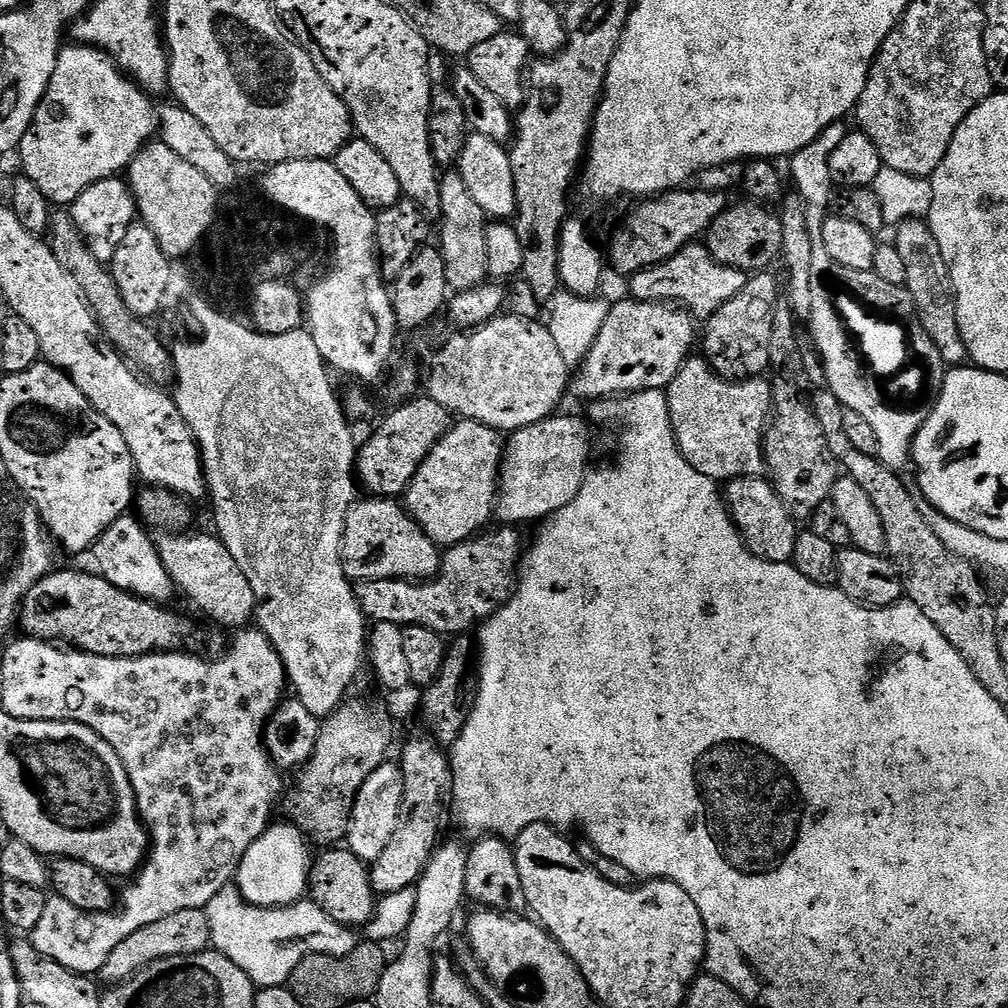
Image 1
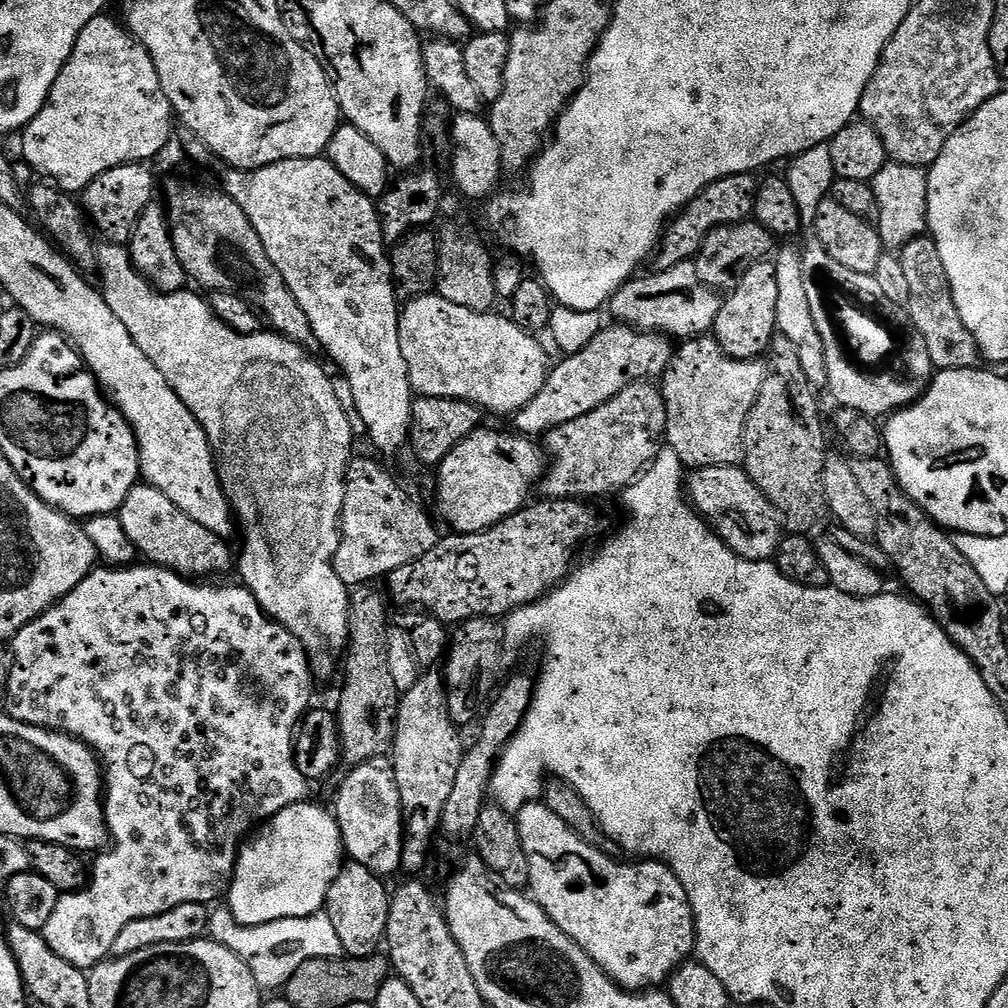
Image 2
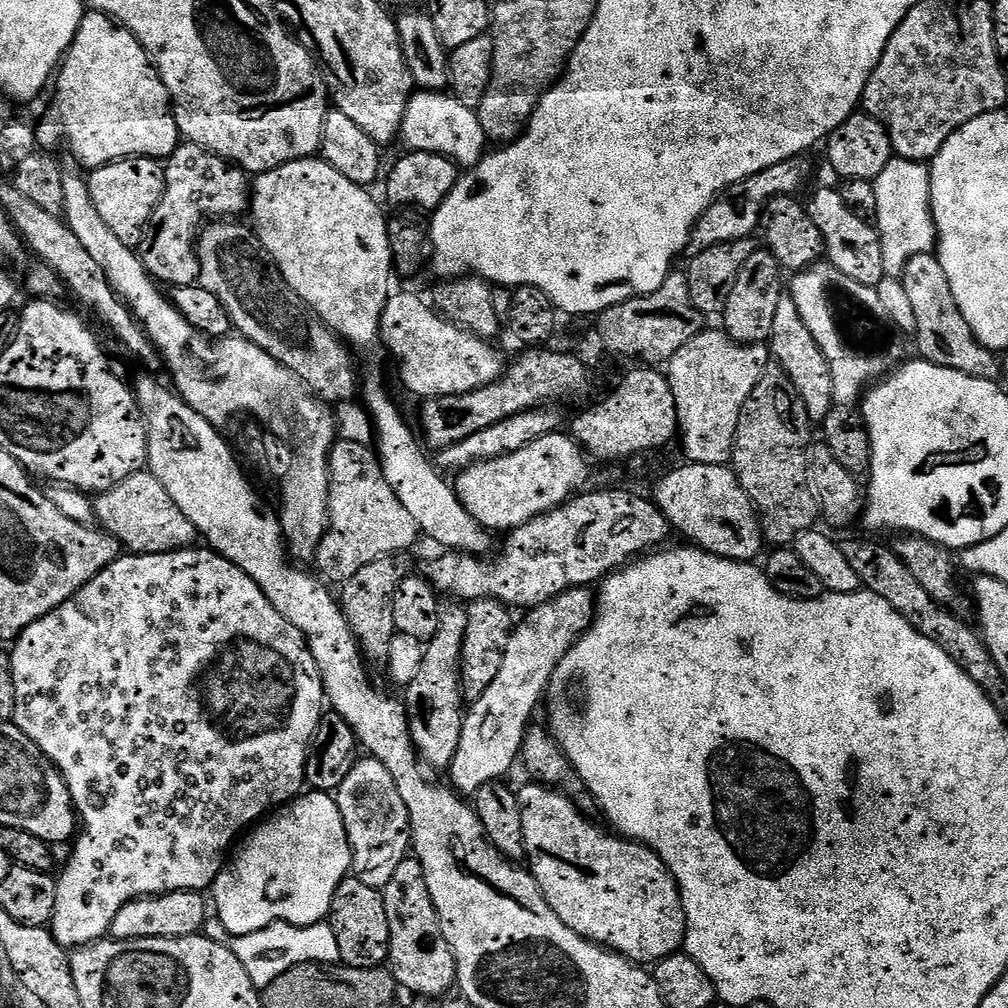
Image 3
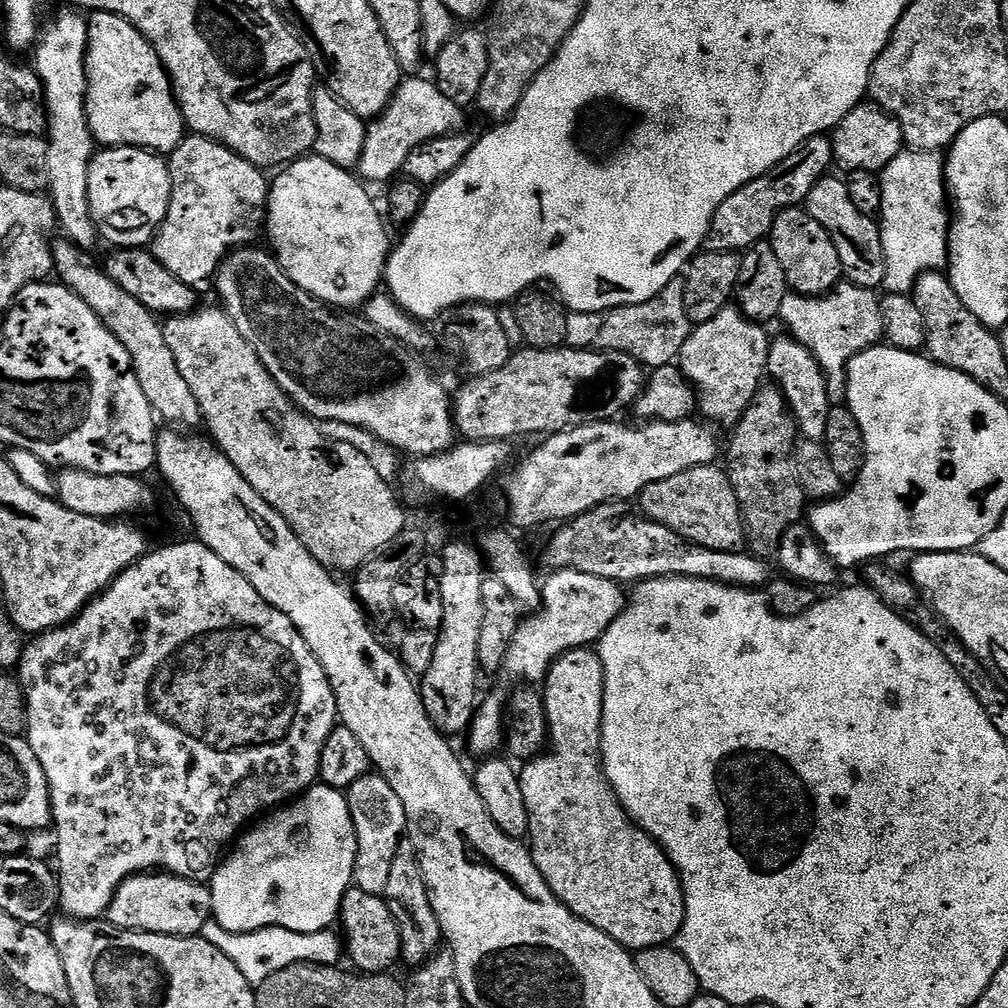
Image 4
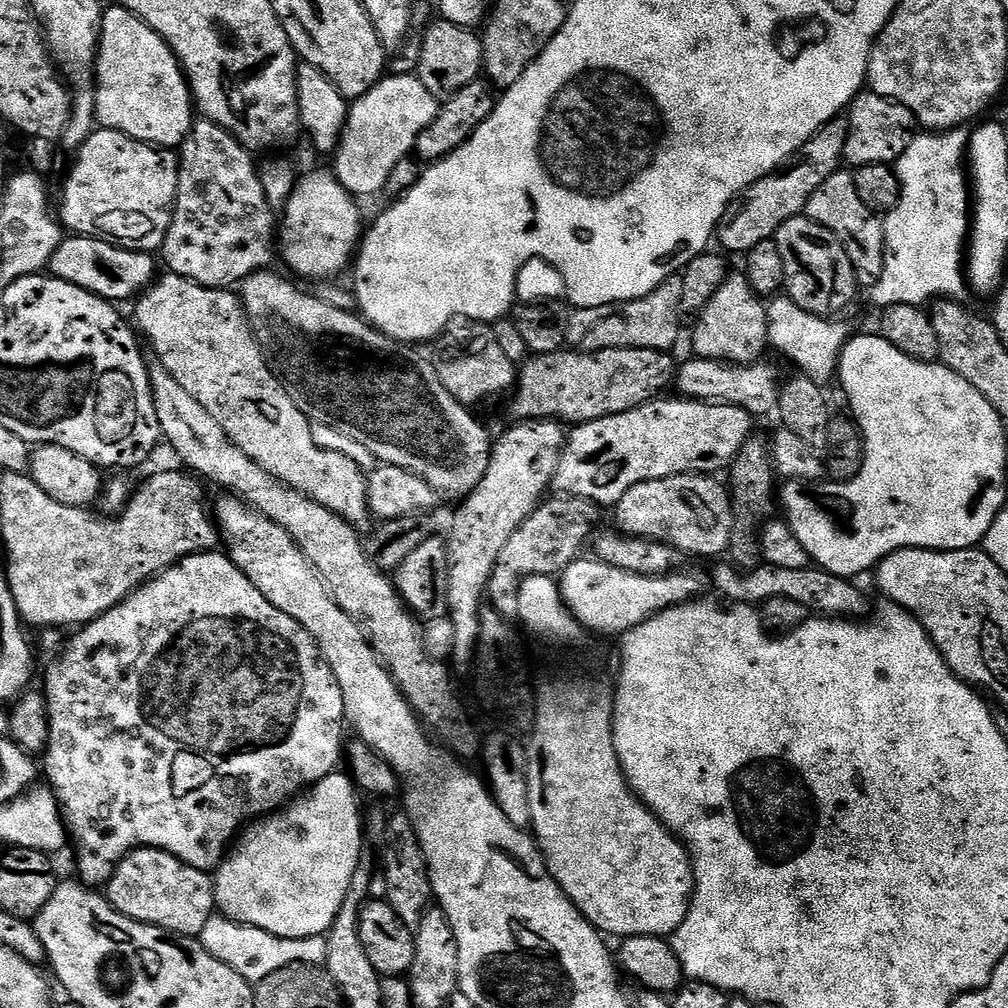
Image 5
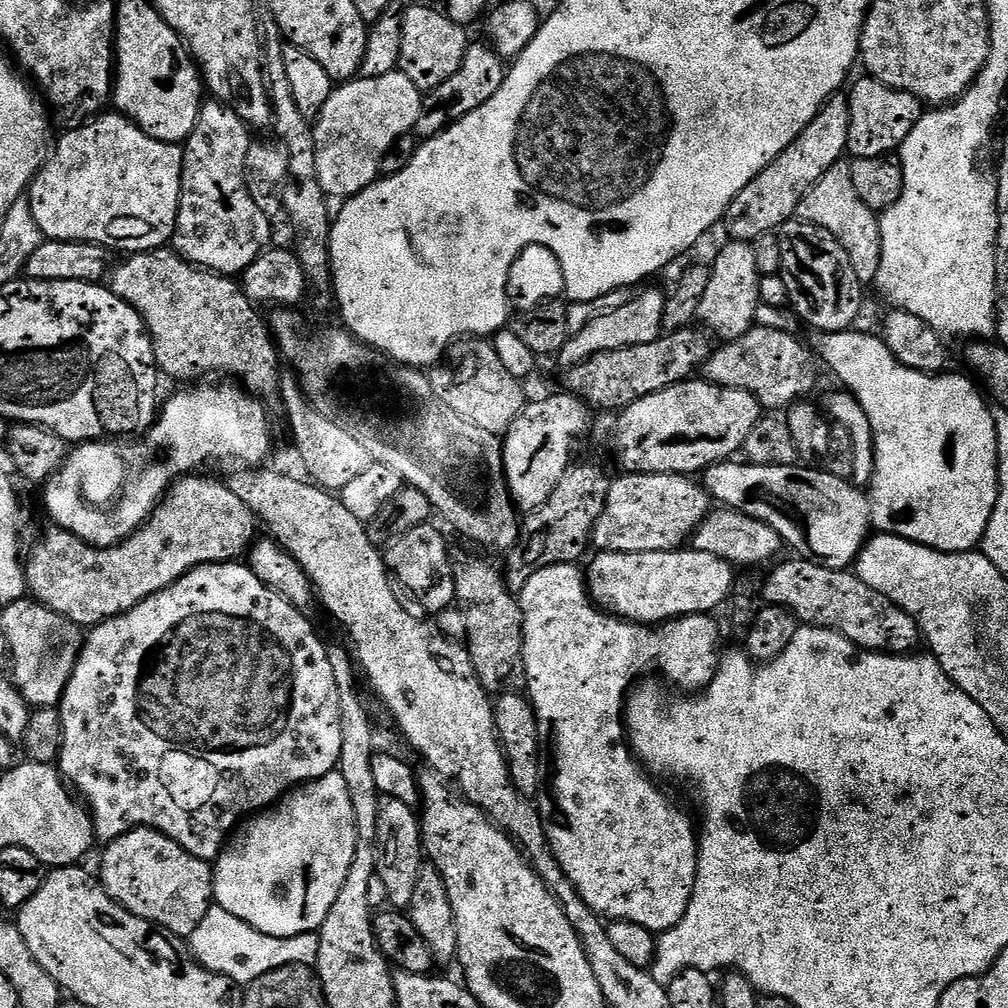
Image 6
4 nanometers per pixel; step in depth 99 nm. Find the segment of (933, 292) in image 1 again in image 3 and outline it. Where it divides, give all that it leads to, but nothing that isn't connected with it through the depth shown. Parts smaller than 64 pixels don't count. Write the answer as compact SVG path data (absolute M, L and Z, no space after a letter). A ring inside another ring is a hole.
M932 252L914 254L914 258L906 262L902 279L918 321L914 339L920 343L919 355L932 364L970 374L970 378L999 381L1000 360L996 357L999 355L982 346L972 333L972 324L966 322L964 310L956 301L956 292L950 290L948 269L942 266L939 255Z

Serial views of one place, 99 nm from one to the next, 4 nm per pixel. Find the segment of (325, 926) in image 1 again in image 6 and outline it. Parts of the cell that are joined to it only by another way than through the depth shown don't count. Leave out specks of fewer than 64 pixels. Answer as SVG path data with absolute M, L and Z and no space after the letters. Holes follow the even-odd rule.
M213 906L209 910L206 918L202 918L198 930L194 930L190 938L192 955L197 964L212 972L222 974L241 986L253 984L258 978L262 978L262 974L270 974L270 970L278 970L282 966L315 965L319 945L320 937L316 932L286 938L262 934L254 930L254 926L242 922L242 918L234 918L234 914L218 906Z

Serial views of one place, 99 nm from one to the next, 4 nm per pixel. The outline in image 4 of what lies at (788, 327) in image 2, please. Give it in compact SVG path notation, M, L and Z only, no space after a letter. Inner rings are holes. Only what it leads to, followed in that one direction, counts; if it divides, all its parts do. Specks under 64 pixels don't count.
M787 334L773 339L768 345L768 371L772 376L771 383L784 395L785 401L796 420L799 435L806 440L823 441L826 434L826 421L830 418L833 408L830 396L827 394L827 378L823 368L810 354L806 346L799 344Z

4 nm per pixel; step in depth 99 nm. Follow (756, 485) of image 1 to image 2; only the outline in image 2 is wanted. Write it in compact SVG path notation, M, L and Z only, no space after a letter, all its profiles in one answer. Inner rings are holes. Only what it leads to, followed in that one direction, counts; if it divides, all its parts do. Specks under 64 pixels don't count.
M731 464L689 471L686 495L695 512L731 552L747 560L761 562L771 561L775 557L782 539L782 517L743 467Z

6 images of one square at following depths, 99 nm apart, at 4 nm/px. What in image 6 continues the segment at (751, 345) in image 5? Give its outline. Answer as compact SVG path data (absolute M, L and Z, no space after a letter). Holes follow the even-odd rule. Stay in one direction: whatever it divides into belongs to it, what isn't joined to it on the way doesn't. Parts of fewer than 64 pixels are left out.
M747 240L727 241L728 245L716 256L716 261L710 264L710 283L706 286L706 295L702 298L702 306L698 306L696 320L702 322L713 337L717 336L717 341L729 342L742 338L756 324L756 311L762 307L760 303L760 271L758 262L754 262L754 250L752 244Z

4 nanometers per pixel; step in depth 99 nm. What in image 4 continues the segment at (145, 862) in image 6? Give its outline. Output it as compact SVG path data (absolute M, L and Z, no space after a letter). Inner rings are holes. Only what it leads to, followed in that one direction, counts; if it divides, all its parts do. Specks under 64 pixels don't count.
M153 870L127 876L114 894L106 913L108 923L131 932L167 936L199 936L213 919L212 889L207 883Z

